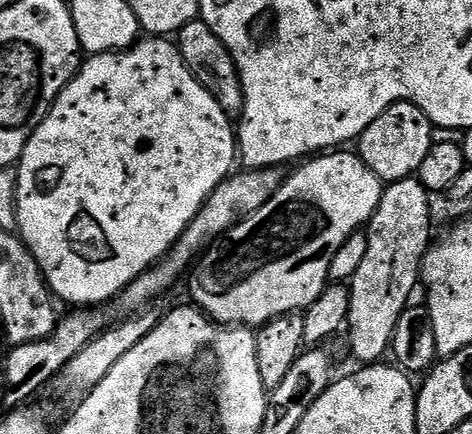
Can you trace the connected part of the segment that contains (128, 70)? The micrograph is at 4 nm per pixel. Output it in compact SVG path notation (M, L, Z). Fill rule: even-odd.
M152 35L141 39L131 49L118 53L98 53L89 56L81 64L76 76L60 92L46 119L34 131L26 143L24 153L18 162L16 173L16 229L24 246L34 255L38 267L44 272L49 289L61 302L69 301L72 307L99 307L115 301L116 296L138 275L142 275L151 265L161 261L174 247L174 243L190 227L194 215L210 199L210 195L223 181L227 181L238 161L238 133L233 118L202 87L202 83L186 67L179 48L168 39Z

